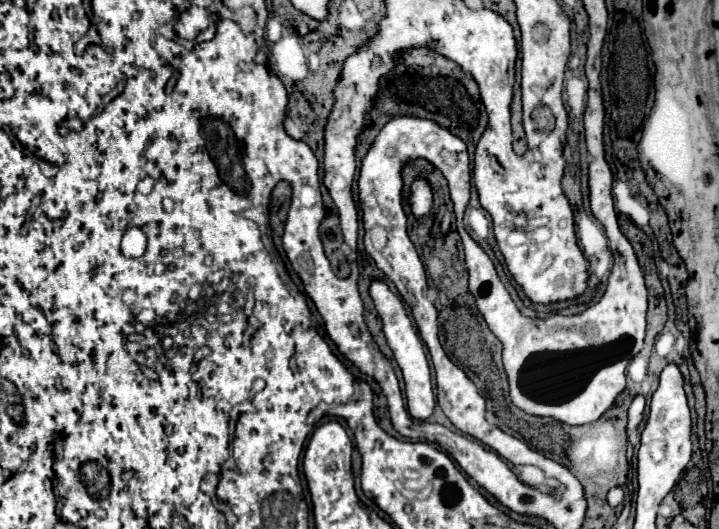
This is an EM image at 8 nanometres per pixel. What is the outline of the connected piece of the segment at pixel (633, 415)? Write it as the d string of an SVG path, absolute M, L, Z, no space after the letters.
M634 396L634 398L632 398L632 404L630 404L630 408L628 408L627 429L630 432L634 432L636 426L640 424L642 412L644 412L644 396Z

